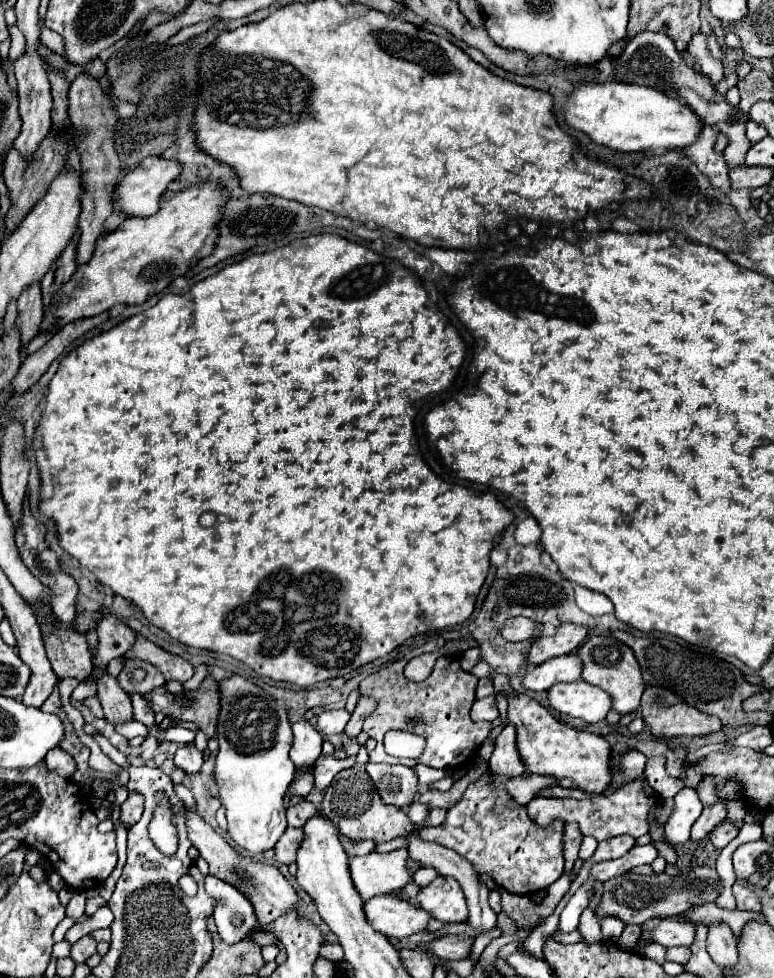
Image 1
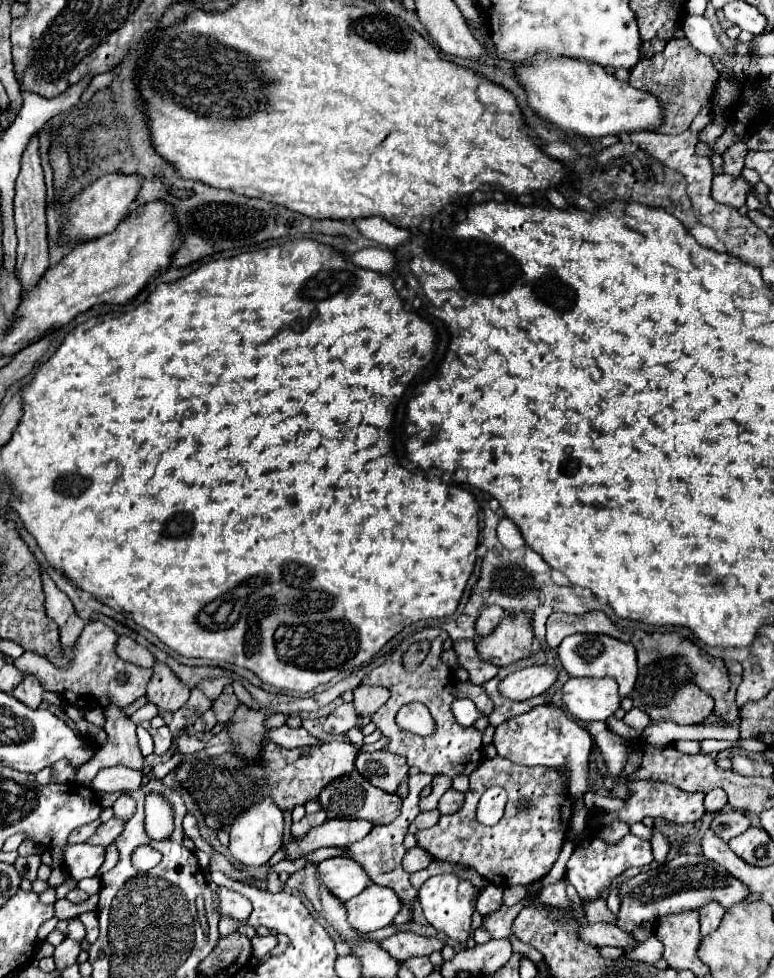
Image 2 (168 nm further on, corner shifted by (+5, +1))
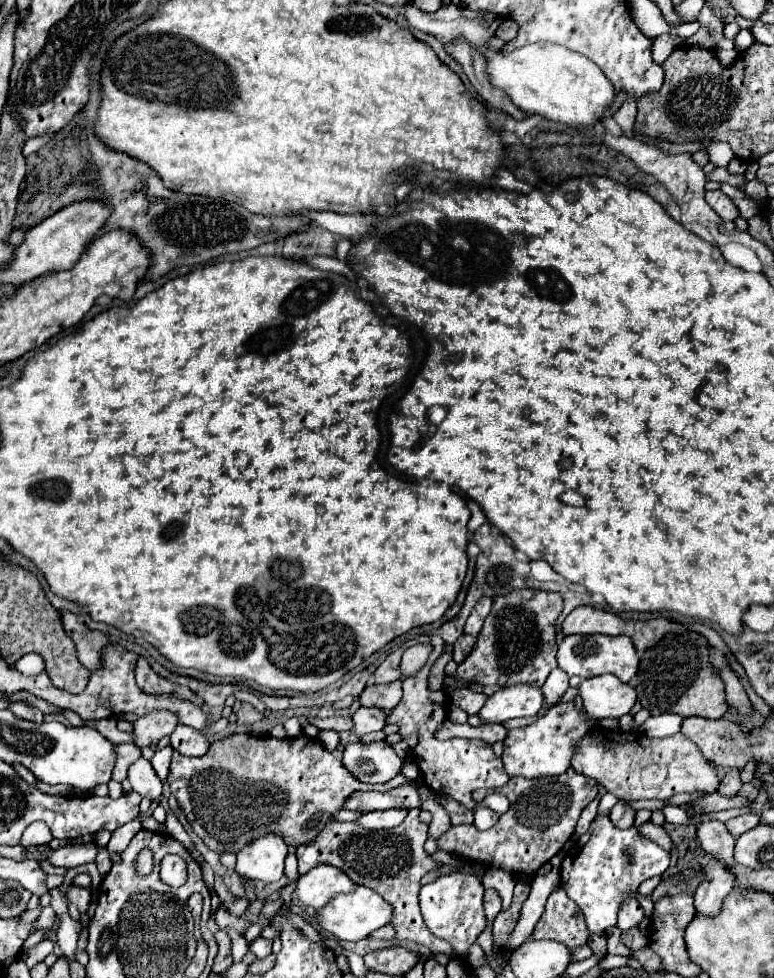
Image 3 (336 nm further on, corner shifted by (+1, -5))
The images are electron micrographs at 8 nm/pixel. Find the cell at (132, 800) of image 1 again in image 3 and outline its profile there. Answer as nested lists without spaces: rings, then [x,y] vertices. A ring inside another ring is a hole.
[[[93,840],[93,842],[79,842],[75,846],[63,846],[57,850],[51,850],[49,846],[31,846],[27,850],[29,850],[29,856],[35,860],[39,860],[47,854],[51,864],[61,866],[61,868],[73,868],[73,866],[83,866],[83,864],[95,862],[99,848],[101,846]]]

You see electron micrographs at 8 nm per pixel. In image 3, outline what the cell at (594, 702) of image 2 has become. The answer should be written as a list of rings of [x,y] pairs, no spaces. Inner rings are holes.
[[[613,674],[583,680],[579,686],[579,696],[583,698],[585,712],[595,720],[621,718],[623,714],[629,714],[637,698],[633,686],[623,684]]]

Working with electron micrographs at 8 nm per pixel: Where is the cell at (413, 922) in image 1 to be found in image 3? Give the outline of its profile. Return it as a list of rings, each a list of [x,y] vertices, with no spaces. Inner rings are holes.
[[[357,886],[351,894],[343,894],[343,896],[335,896],[325,908],[321,908],[319,912],[319,926],[325,928],[327,932],[335,934],[341,940],[363,940],[367,936],[371,936],[371,932],[375,932],[377,928],[385,926],[391,922],[393,918],[393,908],[389,908],[389,902],[385,902],[381,896],[377,896],[377,892],[365,888],[365,886]]]

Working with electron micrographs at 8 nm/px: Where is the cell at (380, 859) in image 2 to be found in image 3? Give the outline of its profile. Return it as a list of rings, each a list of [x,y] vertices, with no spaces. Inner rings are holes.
[[[421,808],[409,810],[409,816],[397,826],[389,830],[365,830],[359,828],[353,822],[329,822],[325,828],[317,834],[317,840],[309,844],[301,844],[297,848],[297,858],[299,858],[299,874],[309,872],[311,868],[319,864],[331,864],[335,868],[341,868],[355,884],[373,888],[377,894],[385,896],[385,900],[393,906],[393,926],[397,930],[399,940],[415,940],[419,944],[425,944],[437,952],[453,954],[453,948],[433,936],[429,928],[425,928],[425,922],[421,920],[421,910],[419,910],[419,880],[433,868],[439,866],[433,858],[429,858],[423,850],[423,844],[427,840],[427,830],[429,826],[419,820]]]

